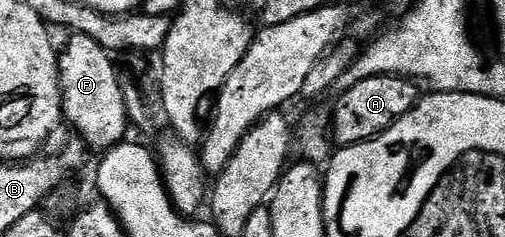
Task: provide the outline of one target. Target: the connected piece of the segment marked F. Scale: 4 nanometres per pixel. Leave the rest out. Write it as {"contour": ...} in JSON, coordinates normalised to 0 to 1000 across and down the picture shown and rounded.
{"contour":[[[141,148],[131,207],[115,219],[115,325],[123,350],[123,468],[133,527],[147,523],[152,570],[176,629],[208,646],[251,586],[250,540],[259,536],[257,498],[250,477],[246,392],[236,338],[238,304],[226,291],[228,241],[212,219],[206,194],[176,152]]]}

